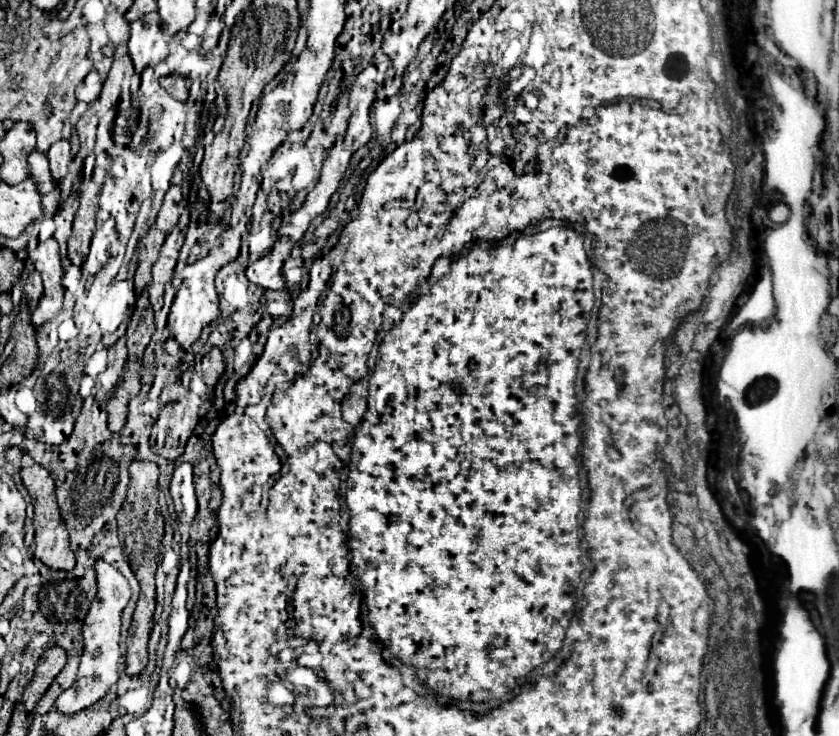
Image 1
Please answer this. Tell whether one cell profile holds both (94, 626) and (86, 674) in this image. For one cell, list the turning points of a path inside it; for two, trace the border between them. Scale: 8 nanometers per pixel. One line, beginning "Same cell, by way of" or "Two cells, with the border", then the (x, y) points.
Same cell, by way of (106, 649), (98, 664), (89, 670)

